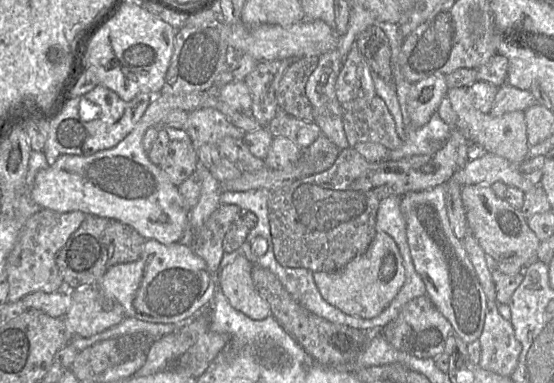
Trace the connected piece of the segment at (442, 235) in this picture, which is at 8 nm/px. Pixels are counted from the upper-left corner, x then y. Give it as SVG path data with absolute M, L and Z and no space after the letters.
M445 185L411 191L401 197L400 209L406 221L406 235L412 261L425 284L427 297L457 335L469 344L479 340L482 334L487 298L462 241L452 231L445 199Z

